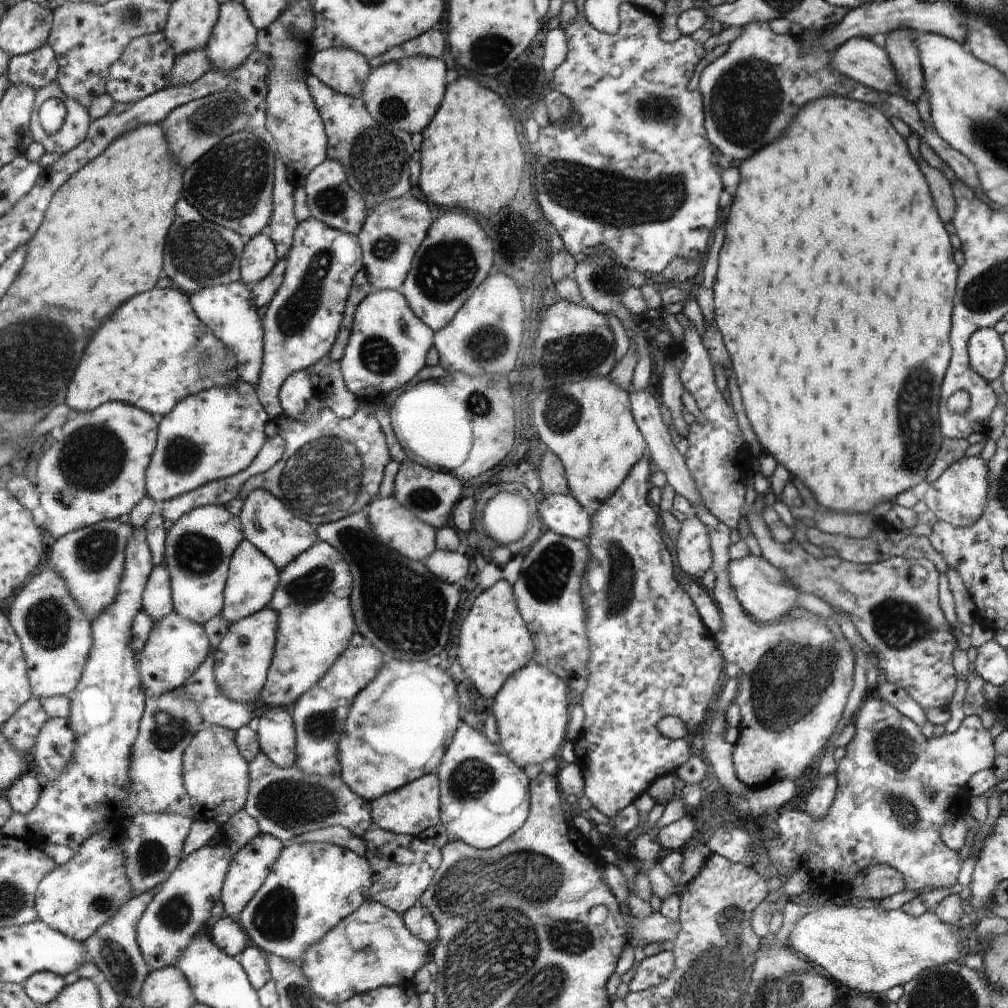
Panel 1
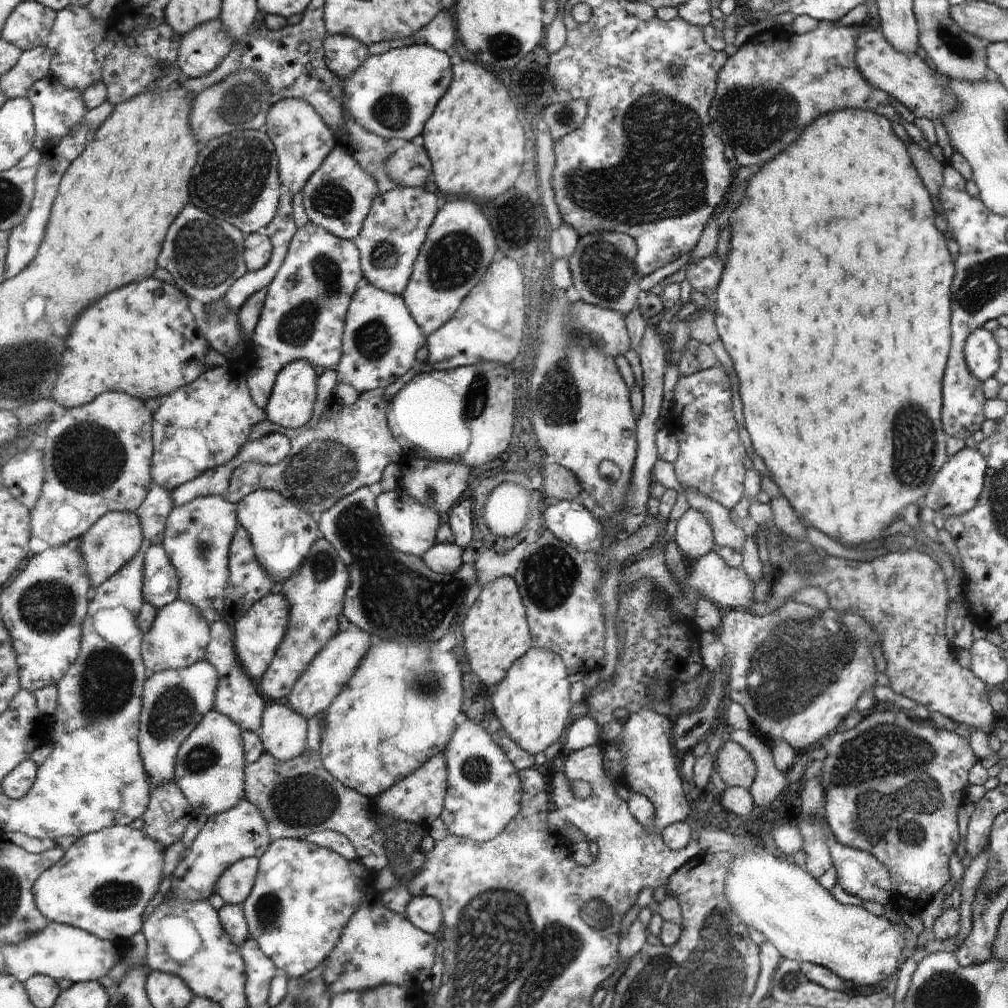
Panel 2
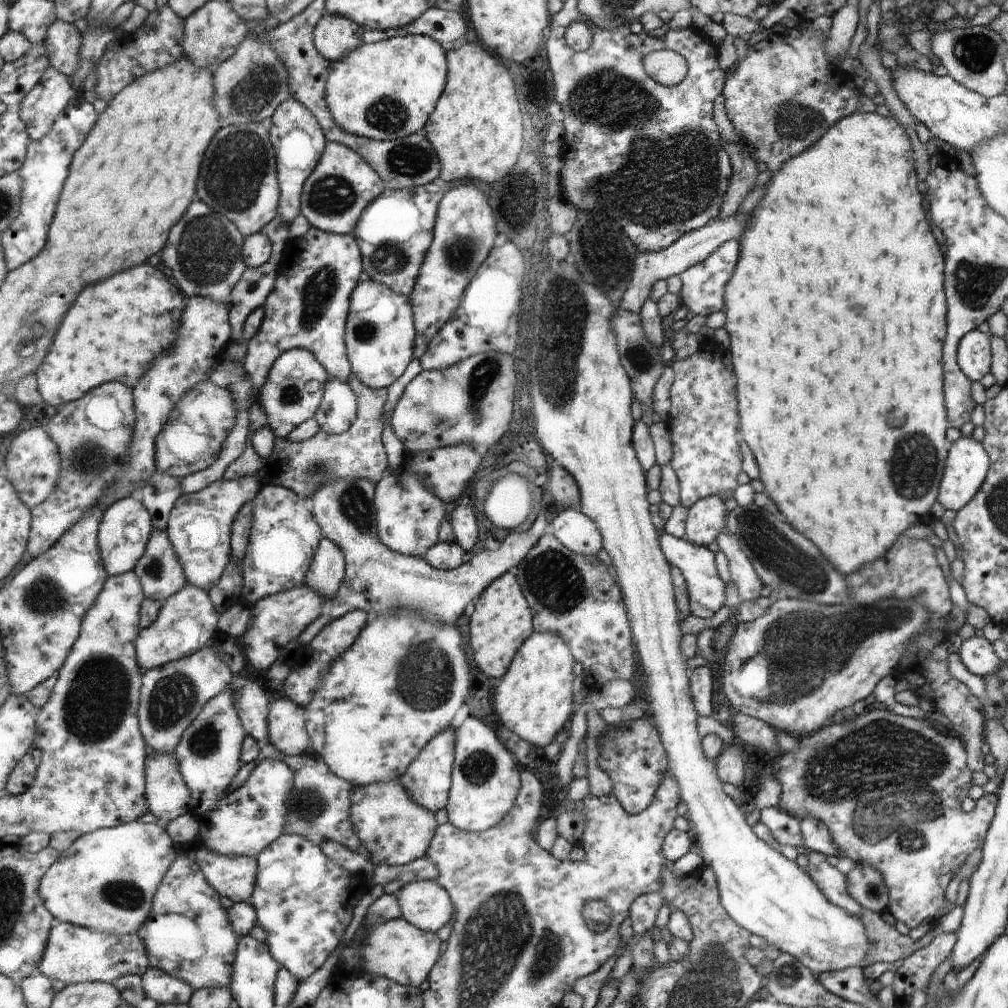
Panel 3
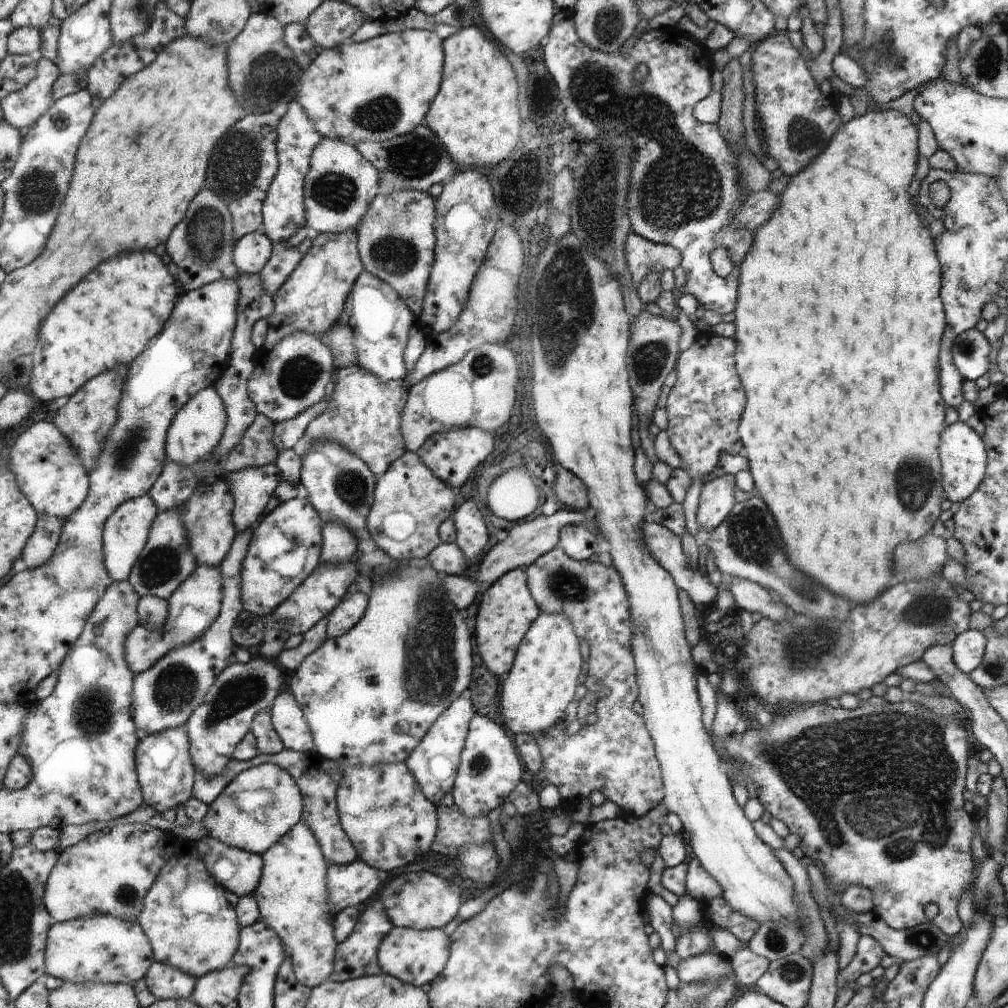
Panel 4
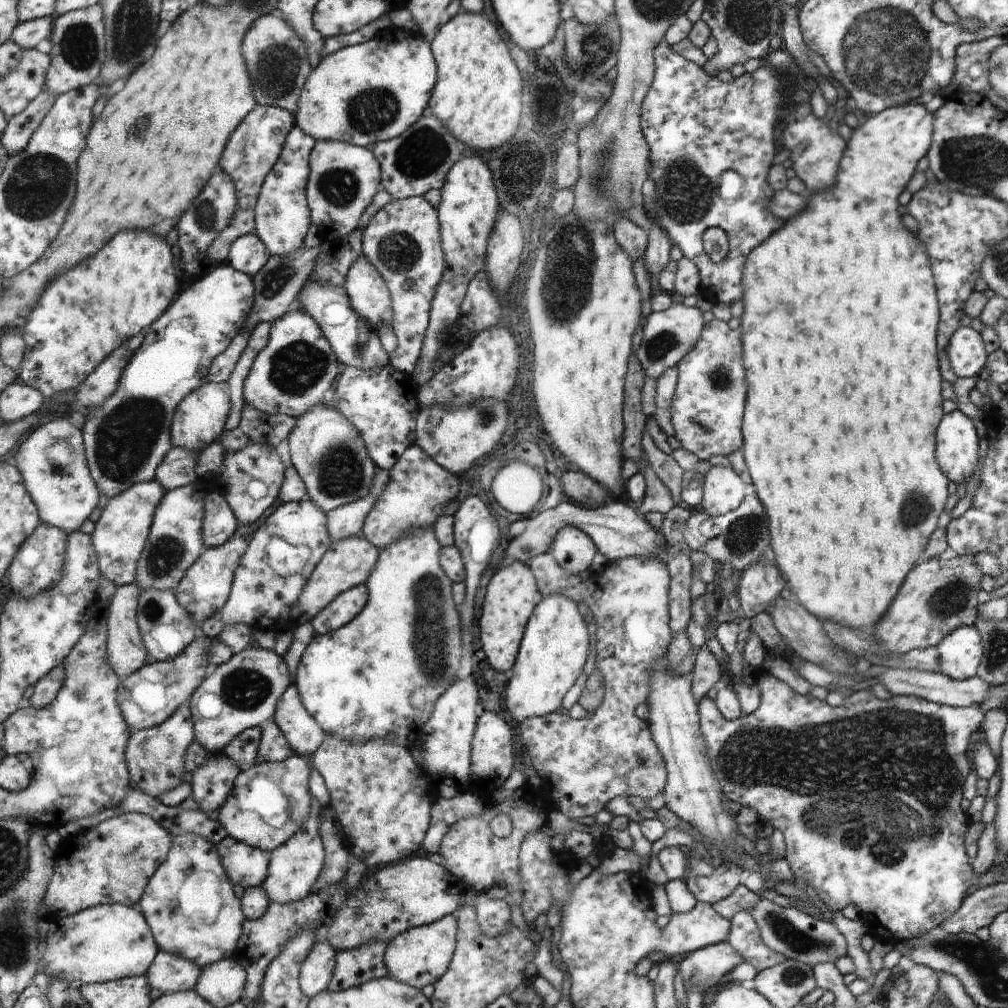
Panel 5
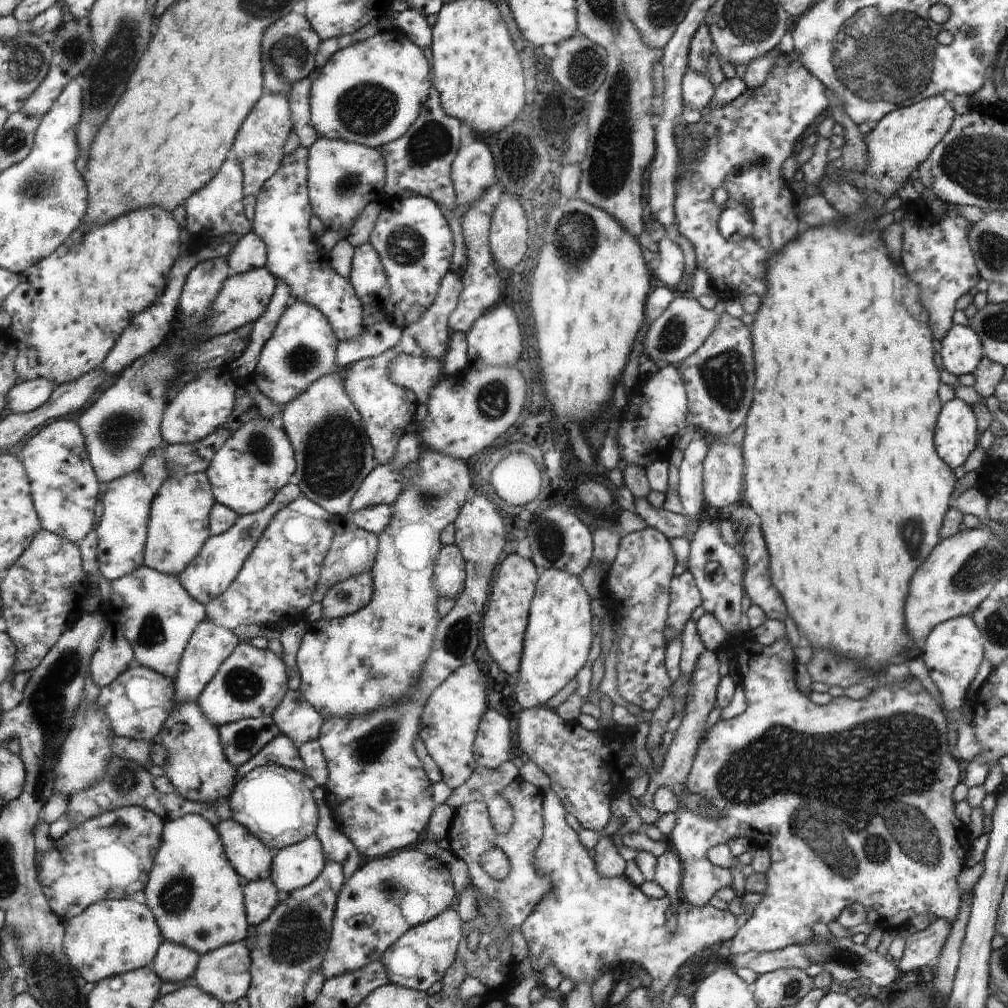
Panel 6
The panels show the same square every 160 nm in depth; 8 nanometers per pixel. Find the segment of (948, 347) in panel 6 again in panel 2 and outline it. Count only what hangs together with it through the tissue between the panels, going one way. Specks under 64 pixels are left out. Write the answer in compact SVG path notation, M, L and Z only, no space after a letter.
M984 328L974 330L966 338L963 350L968 370L982 383L986 378L997 375L998 368L1001 367L1001 348L990 332Z

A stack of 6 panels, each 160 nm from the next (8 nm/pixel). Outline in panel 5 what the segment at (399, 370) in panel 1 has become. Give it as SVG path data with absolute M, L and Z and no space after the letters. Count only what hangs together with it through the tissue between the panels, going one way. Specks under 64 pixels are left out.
M363 254L349 268L344 287L354 310L368 321L374 331L379 333L385 326L393 329L392 294L381 273Z

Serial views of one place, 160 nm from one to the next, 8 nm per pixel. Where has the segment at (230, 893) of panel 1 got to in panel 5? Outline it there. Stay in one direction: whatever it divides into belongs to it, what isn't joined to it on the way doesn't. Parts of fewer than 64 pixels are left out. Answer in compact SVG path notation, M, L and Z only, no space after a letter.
M233 836L226 837L217 847L234 884L248 888L265 882L271 859L268 851L251 847Z

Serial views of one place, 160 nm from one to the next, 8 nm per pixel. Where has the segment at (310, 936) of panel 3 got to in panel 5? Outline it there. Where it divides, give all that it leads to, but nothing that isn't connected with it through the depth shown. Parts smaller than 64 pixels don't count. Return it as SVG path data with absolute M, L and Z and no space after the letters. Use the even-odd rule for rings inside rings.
M313 800L312 812L304 826L290 840L270 852L268 876L261 885L268 893L271 905L274 903L287 905L305 899L313 890L313 884L320 878L326 856L324 841L321 839L320 814L320 804ZM323 933L318 934L318 940L312 952L301 967L300 985L307 997L315 997L325 991L336 970L336 949Z

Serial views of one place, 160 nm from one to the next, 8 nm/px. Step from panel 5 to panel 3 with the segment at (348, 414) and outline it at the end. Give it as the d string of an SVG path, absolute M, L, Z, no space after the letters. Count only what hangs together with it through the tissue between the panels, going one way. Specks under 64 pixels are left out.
M353 374L349 376L347 383L357 398L357 415L346 432L331 435L320 430L313 437L300 442L293 442L288 437L276 437L268 458L258 455L252 448L252 440L248 440L246 452L228 468L225 478L239 481L254 477L259 482L260 488L280 485L294 491L299 497L312 497L318 489L337 480L366 479L377 484L384 478L384 470L388 466L380 438L384 426L386 388L370 388Z

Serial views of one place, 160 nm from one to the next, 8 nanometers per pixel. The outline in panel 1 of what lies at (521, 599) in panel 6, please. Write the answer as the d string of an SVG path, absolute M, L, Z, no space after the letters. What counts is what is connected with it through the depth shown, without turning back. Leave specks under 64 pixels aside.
M500 580L484 590L470 608L460 630L458 662L468 680L484 698L495 698L509 677L533 661L534 642L518 610L517 596L509 581Z

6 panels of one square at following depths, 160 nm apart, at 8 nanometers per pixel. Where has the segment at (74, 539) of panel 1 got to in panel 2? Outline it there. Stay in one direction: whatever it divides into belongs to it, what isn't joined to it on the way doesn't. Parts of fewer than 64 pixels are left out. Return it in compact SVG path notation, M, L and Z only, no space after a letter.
M111 511L104 516L78 543L82 556L86 558L94 589L126 568L140 554L146 543L145 525L138 512Z

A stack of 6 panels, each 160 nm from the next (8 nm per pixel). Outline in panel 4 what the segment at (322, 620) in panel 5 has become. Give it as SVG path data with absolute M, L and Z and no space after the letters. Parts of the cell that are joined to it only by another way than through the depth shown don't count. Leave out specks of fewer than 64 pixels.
M360 591L346 596L329 616L326 627L327 638L337 639L352 630L364 618L368 604L369 598Z

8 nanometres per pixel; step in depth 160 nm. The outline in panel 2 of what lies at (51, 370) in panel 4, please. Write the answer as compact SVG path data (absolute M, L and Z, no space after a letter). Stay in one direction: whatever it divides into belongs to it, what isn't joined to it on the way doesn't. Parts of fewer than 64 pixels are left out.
M148 278L148 280L142 282L142 284L130 284L130 286L122 288L122 290L118 290L118 292L106 296L106 300L102 300L102 302L96 304L96 306L92 306L90 310L86 310L84 316L80 318L80 322L76 324L74 334L72 334L72 338L68 340L68 344L70 344L70 346L68 346L70 352L66 352L66 356L64 356L64 368L60 370L62 376L58 374L58 383L54 386L53 397L53 400L56 400L58 404L67 409L94 403L94 400L97 400L102 394L114 390L129 393L131 396L137 397L144 402L153 400L154 398L160 398L162 400L164 397L174 395L174 392L177 392L180 388L186 387L188 384L193 384L200 376L210 371L210 368L206 366L206 356L208 356L208 352L210 352L211 343L207 336L204 336L204 332L200 332L200 328L198 328L198 324L196 324L196 316L194 316L194 312L192 312L192 308L190 308L190 298L185 294L184 290L180 289L177 285L166 284L166 282L156 280L156 278Z

